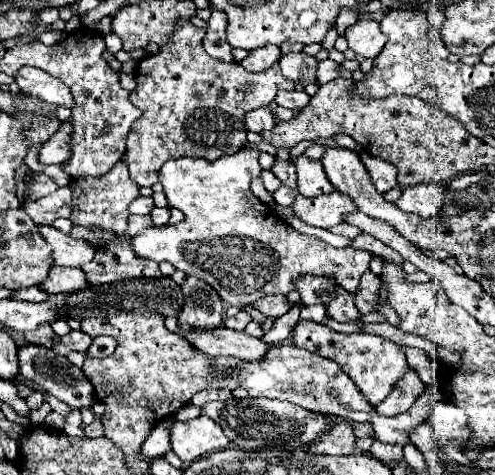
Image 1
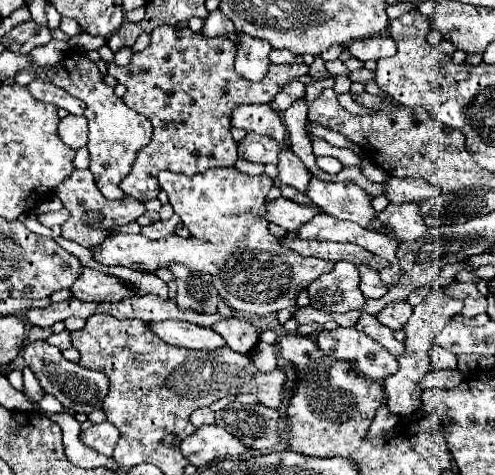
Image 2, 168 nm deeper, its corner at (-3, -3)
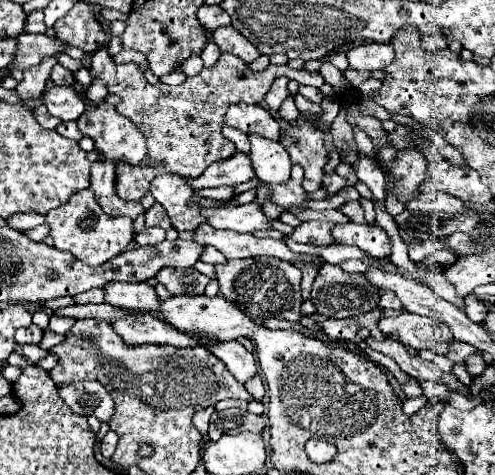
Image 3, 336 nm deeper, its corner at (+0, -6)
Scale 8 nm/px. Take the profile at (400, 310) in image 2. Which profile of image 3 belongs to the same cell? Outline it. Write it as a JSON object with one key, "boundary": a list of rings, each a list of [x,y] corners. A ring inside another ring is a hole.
{"boundary":[[[402,312],[394,318],[380,318],[378,326],[384,336],[396,334],[402,344],[408,344],[416,350],[432,350],[438,344],[452,340],[452,332],[446,328],[446,324],[410,312]]]}

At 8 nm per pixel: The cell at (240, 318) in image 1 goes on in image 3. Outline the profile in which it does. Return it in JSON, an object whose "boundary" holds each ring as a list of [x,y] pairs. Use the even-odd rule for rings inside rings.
{"boundary":[[[228,340],[228,342],[218,342],[210,348],[214,356],[218,356],[224,366],[230,370],[230,374],[240,382],[246,384],[252,376],[256,376],[256,360],[252,352],[248,352],[240,342]]]}

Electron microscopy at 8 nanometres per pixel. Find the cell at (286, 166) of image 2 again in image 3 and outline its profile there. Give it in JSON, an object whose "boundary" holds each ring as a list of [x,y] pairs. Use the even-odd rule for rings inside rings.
{"boundary":[[[248,134],[250,140],[250,160],[256,176],[264,184],[280,184],[290,176],[290,156],[286,156],[282,144],[266,140],[258,134]]]}

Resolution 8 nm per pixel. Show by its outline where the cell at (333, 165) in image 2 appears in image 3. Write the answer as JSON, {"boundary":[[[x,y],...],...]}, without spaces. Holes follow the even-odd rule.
{"boundary":[[[340,162],[340,164],[338,164],[338,168],[336,168],[336,174],[340,174],[340,176],[348,182],[348,186],[354,186],[354,184],[358,182],[358,178],[356,178],[356,174],[354,174],[354,168],[352,168],[350,164]]]}

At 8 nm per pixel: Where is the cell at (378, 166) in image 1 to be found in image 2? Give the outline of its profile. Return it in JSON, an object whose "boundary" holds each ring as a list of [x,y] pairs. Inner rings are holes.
{"boundary":[[[387,177],[385,181],[385,195],[391,203],[405,203],[405,201],[423,201],[439,195],[439,189],[433,189],[425,179],[413,177]]]}

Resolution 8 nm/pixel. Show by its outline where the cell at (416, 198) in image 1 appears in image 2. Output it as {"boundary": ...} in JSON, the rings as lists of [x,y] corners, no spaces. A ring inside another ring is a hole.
{"boundary":[[[409,201],[401,205],[389,203],[381,213],[377,213],[375,225],[389,227],[393,235],[401,241],[419,239],[427,231],[425,217],[421,215],[421,203],[417,201]]]}

